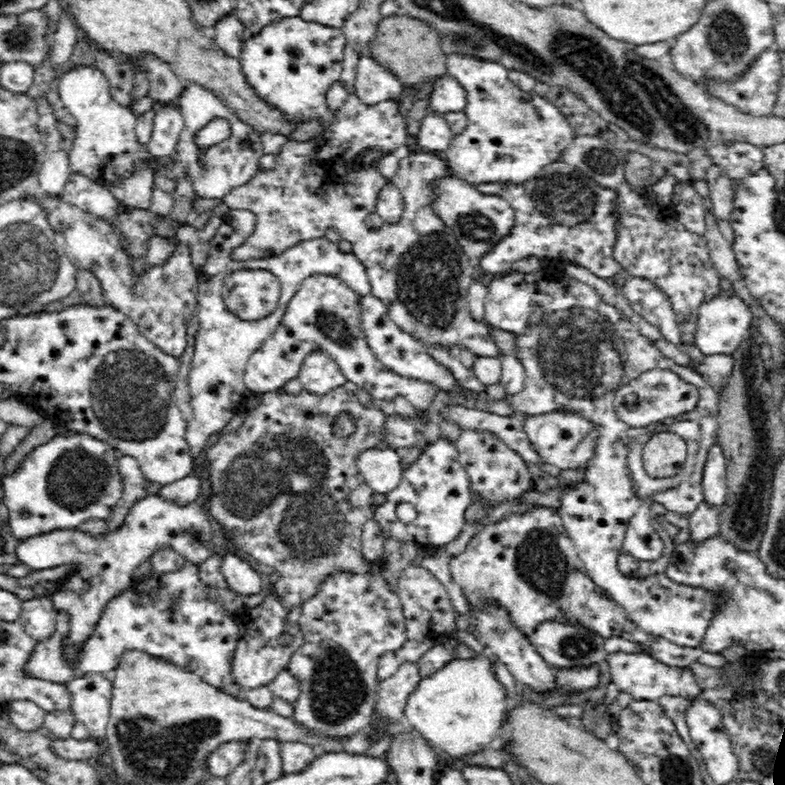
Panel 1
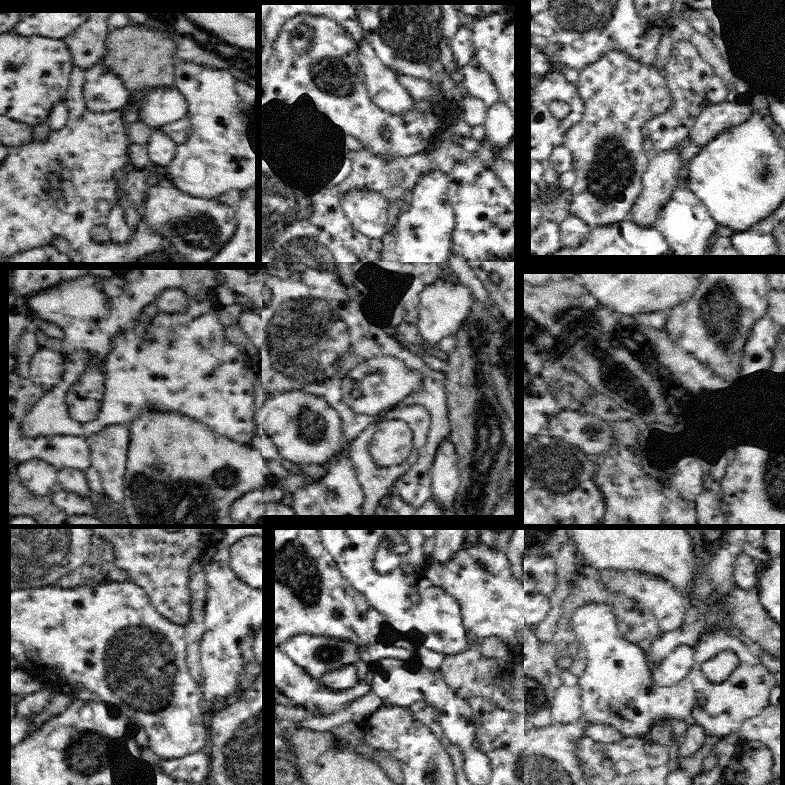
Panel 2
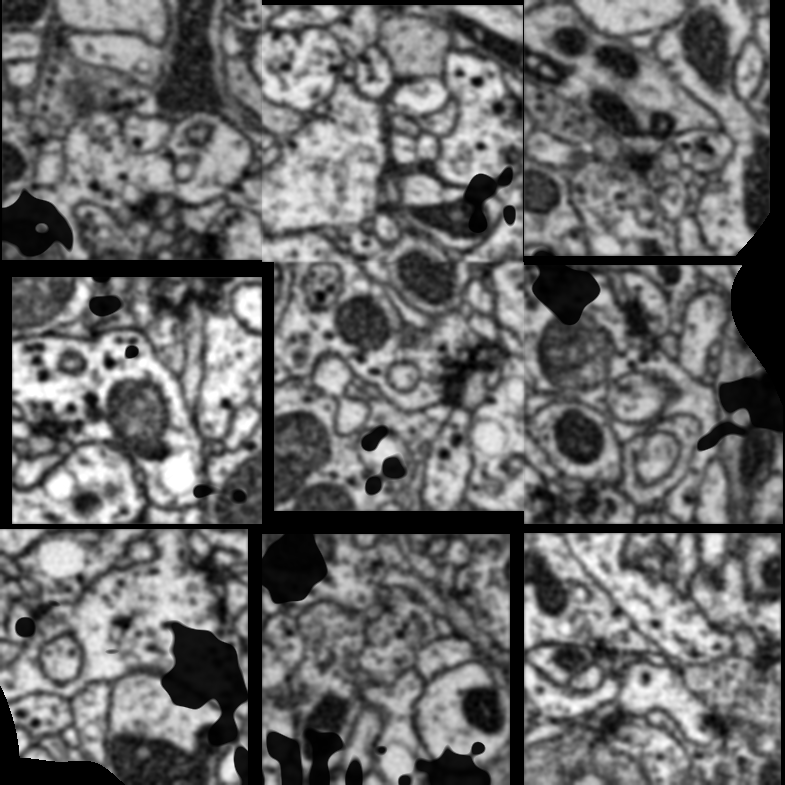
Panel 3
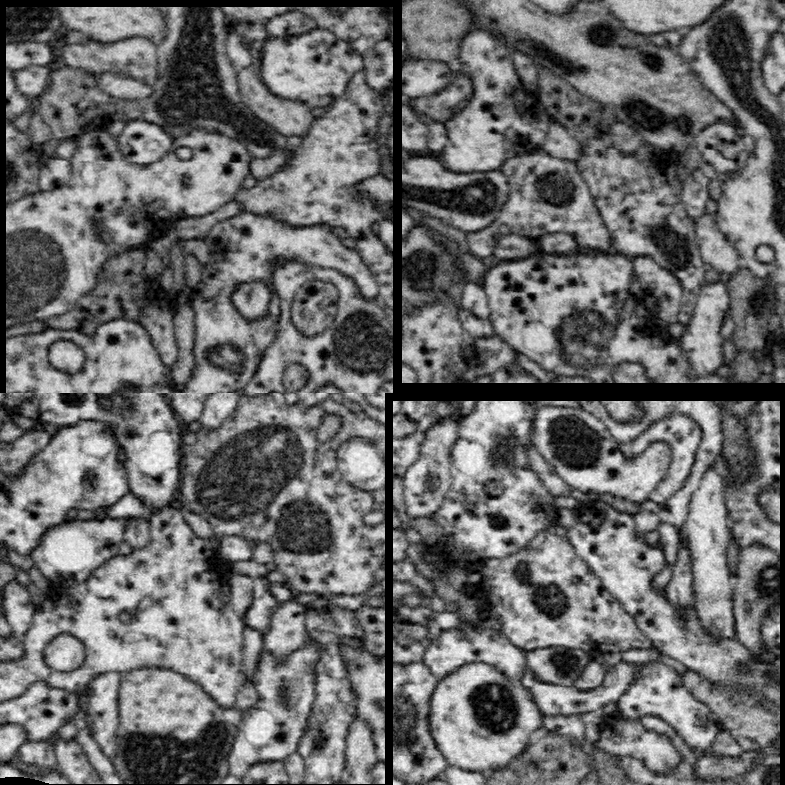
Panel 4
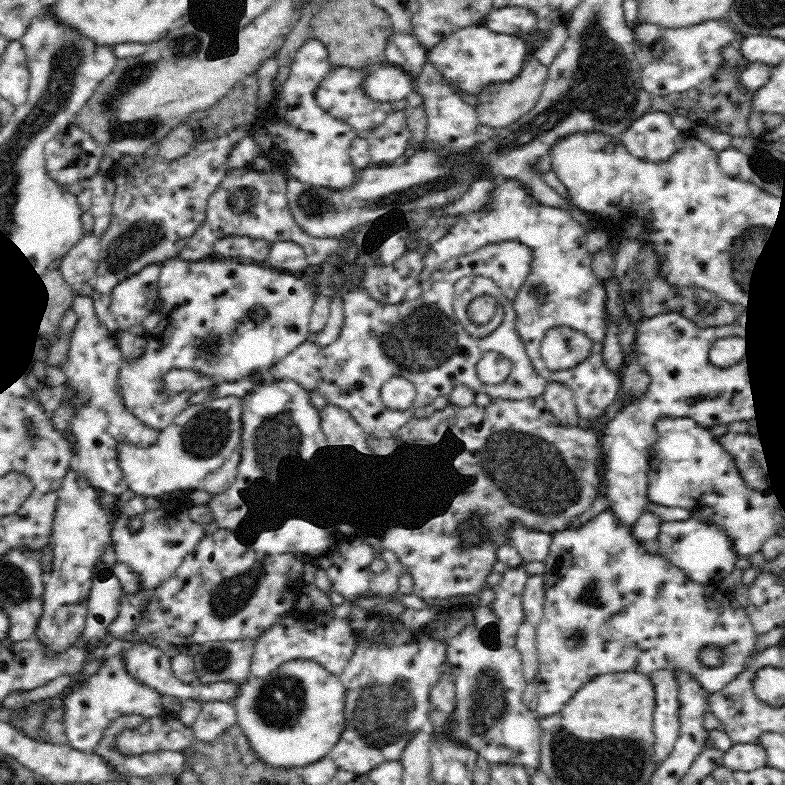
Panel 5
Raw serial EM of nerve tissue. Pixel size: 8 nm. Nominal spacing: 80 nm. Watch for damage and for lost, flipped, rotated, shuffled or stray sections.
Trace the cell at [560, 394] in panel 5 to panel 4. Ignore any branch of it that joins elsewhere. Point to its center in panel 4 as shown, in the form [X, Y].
[225, 399]

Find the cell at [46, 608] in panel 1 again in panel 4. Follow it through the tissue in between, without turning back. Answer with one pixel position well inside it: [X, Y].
[20, 614]

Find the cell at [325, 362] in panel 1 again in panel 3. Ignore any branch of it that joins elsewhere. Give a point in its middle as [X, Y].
[332, 375]

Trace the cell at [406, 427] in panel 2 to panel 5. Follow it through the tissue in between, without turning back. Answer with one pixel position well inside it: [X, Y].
[202, 438]

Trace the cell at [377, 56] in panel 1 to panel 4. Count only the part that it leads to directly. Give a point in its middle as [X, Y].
[433, 25]

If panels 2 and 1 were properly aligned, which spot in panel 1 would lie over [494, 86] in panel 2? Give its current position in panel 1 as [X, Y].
[505, 346]

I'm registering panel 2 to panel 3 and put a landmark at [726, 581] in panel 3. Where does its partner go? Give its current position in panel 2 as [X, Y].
[482, 579]

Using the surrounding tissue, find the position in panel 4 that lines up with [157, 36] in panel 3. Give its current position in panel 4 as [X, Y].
[162, 46]

